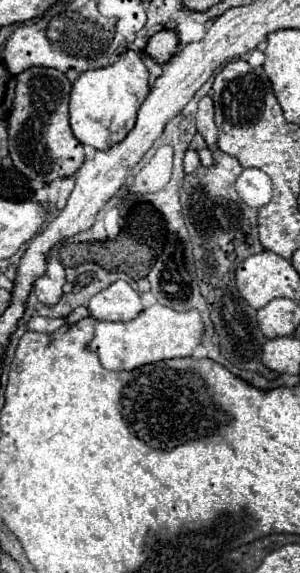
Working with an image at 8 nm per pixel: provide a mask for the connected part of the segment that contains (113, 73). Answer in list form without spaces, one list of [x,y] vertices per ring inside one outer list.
[[[132,50],[124,52],[106,68],[82,72],[72,84],[70,94],[70,126],[76,140],[82,146],[92,146],[96,150],[108,150],[110,146],[120,144],[136,124],[136,114],[148,92],[148,70],[138,52]]]

